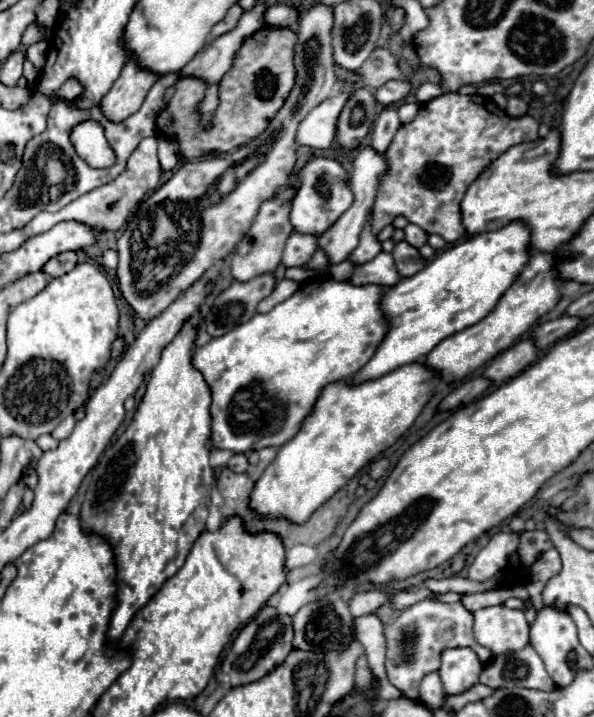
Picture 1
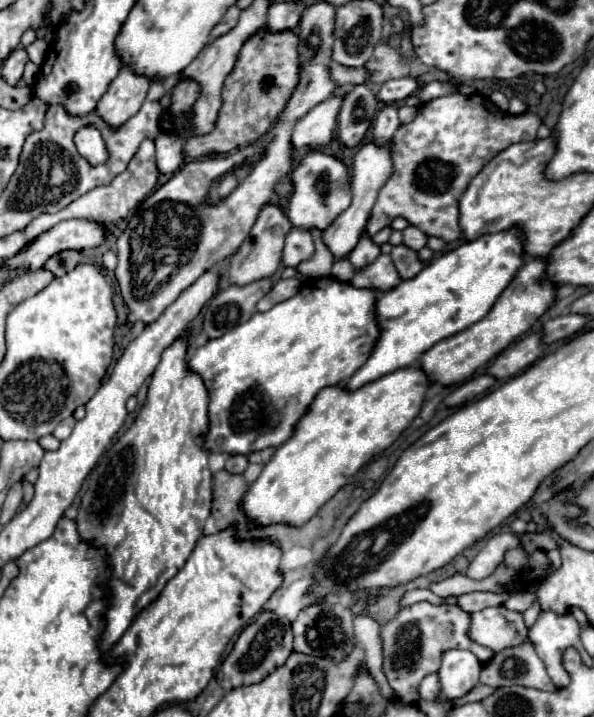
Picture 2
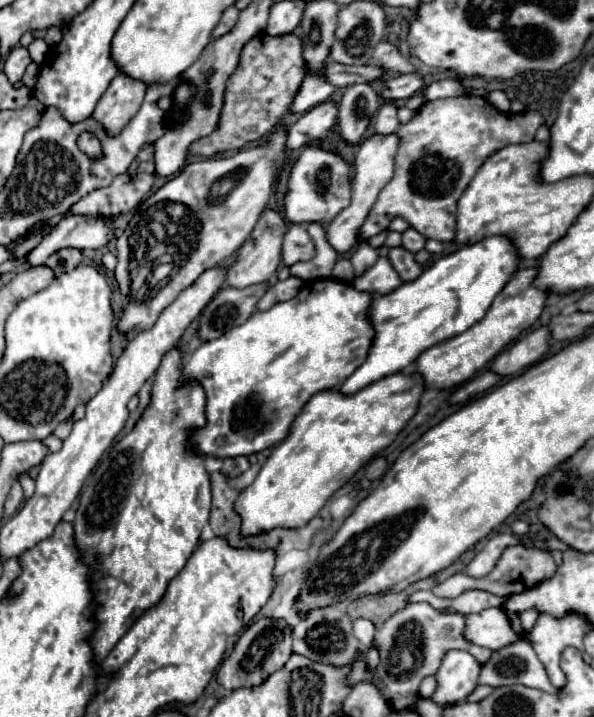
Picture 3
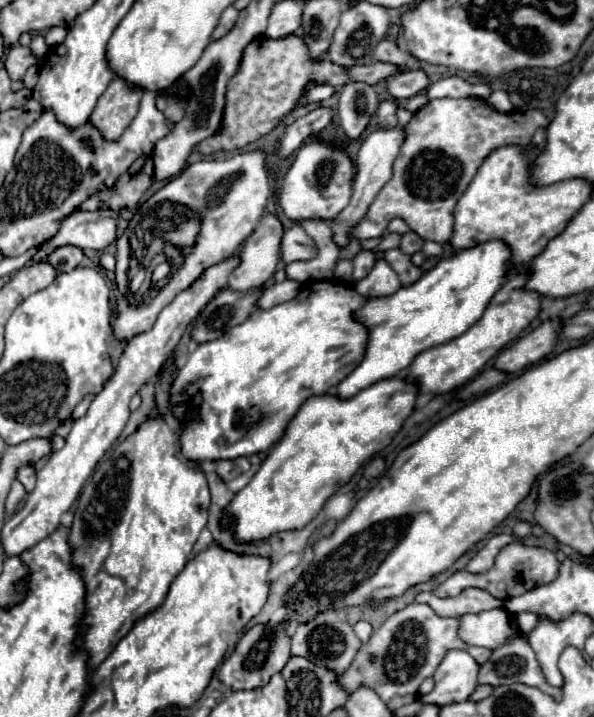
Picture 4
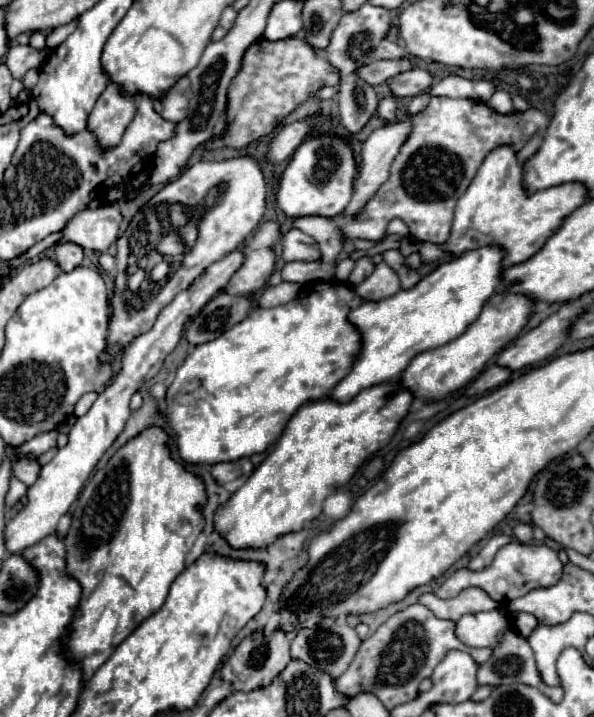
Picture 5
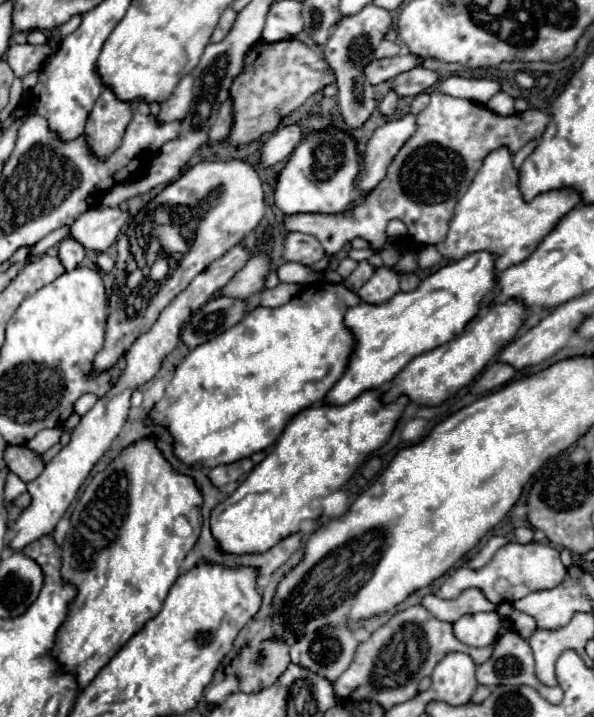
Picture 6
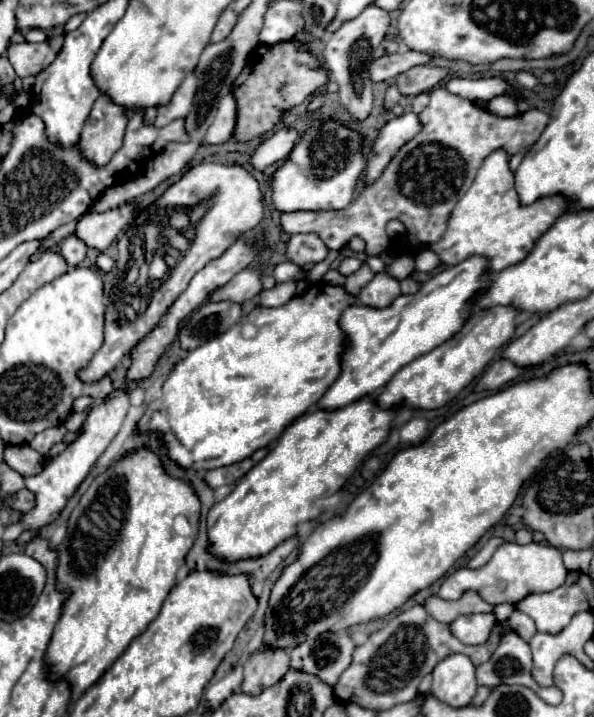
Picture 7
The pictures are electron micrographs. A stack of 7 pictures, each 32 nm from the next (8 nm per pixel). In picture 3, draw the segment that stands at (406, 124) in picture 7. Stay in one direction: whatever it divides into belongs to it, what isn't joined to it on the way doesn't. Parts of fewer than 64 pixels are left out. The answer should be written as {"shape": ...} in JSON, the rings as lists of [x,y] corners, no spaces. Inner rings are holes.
{"shape":[[[372,134],[370,138],[366,138],[356,154],[356,162],[354,162],[354,180],[352,180],[352,202],[348,208],[344,208],[330,224],[328,224],[328,240],[334,246],[336,252],[346,252],[356,240],[358,240],[358,228],[362,226],[362,222],[366,220],[372,204],[376,202],[376,196],[380,194],[380,190],[390,182],[392,174],[394,174],[394,156],[398,152],[398,144],[400,138],[398,134]]]}

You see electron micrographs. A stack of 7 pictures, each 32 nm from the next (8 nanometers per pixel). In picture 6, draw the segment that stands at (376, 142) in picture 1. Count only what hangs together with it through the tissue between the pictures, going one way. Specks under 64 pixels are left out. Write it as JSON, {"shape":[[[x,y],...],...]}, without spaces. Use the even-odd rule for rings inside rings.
{"shape":[[[390,90],[390,92],[384,96],[384,100],[382,100],[382,114],[384,114],[384,116],[392,116],[394,110],[396,110],[396,106],[398,106],[398,94],[396,94],[394,90]]]}

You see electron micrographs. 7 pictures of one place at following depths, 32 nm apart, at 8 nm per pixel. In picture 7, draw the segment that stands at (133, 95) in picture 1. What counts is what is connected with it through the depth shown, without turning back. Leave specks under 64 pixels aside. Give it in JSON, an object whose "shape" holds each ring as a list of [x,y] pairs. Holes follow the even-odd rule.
{"shape":[[[100,96],[92,112],[86,118],[86,124],[80,134],[80,152],[82,158],[94,166],[106,166],[110,158],[122,148],[124,132],[128,124],[128,112]]]}

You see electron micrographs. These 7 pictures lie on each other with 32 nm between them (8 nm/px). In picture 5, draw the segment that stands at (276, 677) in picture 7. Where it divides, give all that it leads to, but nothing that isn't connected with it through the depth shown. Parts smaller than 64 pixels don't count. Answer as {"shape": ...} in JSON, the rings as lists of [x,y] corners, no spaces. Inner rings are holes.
{"shape":[[[276,630],[270,638],[264,638],[262,634],[256,636],[248,636],[242,640],[242,644],[236,648],[236,652],[228,658],[228,662],[220,668],[220,674],[224,680],[234,682],[236,690],[242,692],[252,692],[258,688],[268,686],[290,662],[290,644],[284,632]]]}

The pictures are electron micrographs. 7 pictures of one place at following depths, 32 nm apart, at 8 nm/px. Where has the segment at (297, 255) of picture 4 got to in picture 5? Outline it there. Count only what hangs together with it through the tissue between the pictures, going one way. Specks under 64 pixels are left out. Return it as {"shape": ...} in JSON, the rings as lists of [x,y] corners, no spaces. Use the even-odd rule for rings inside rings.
{"shape":[[[290,230],[288,234],[284,234],[284,252],[282,252],[282,258],[286,262],[292,262],[292,260],[302,260],[302,262],[316,262],[320,260],[320,246],[318,242],[300,232],[300,230]]]}

